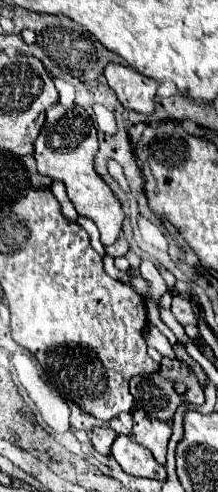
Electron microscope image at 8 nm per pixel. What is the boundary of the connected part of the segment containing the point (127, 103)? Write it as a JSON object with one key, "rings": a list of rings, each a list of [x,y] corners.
{"rings":[[[114,62],[106,64],[104,76],[124,108],[142,114],[154,112],[154,96],[158,88],[156,80],[140,74],[132,66],[122,66]]]}

